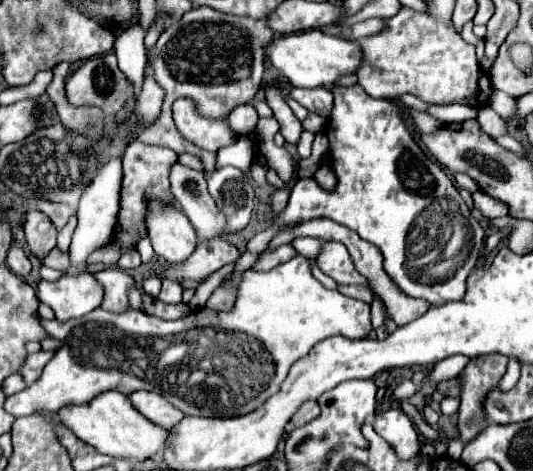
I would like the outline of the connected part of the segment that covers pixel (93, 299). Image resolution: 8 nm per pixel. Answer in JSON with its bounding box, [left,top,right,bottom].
[37,273,103,321]

